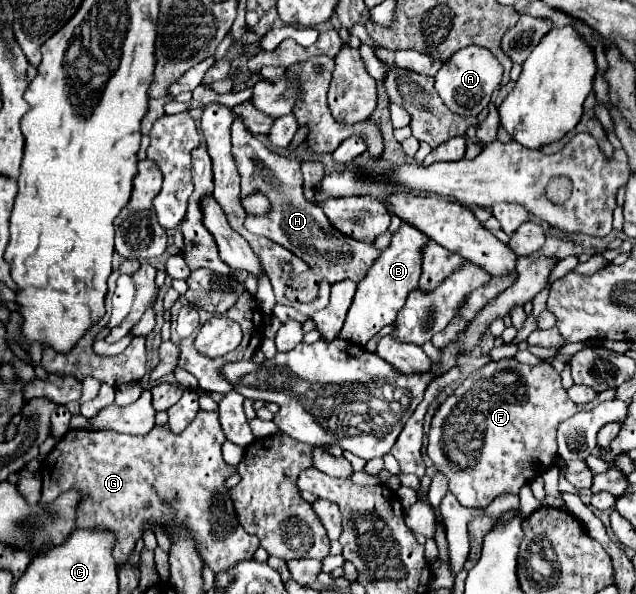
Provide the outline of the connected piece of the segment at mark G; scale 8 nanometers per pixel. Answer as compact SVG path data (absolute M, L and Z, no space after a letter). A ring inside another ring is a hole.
M199 411L197 413L197 417L193 419L193 423L183 431L183 433L179 433L179 435L173 435L171 433L171 429L167 427L167 425L155 425L147 435L143 435L143 437L135 437L135 435L123 435L123 433L113 433L113 431L89 431L89 429L71 429L67 435L63 435L63 439L55 445L55 449L45 457L45 461L43 461L43 465L41 465L41 477L43 477L43 493L41 493L41 505L43 507L47 507L49 503L53 503L63 491L67 491L67 489L71 489L71 487L77 487L77 489L81 489L83 493L85 493L85 497L83 497L83 501L81 501L81 507L79 507L79 511L77 511L77 525L81 527L81 529L109 529L111 533L115 533L115 545L113 545L113 559L117 561L117 563L121 563L121 561L125 561L127 557L129 557L129 553L135 549L135 541L139 539L139 537L143 537L143 531L141 531L141 525L143 525L143 521L145 519L153 519L153 521L157 521L161 527L163 527L163 519L167 517L167 521L169 521L169 515L171 515L171 521L173 521L173 517L175 517L175 521L183 521L189 529L191 529L191 533L193 533L193 537L195 537L195 541L197 541L197 549L199 549L199 553L201 553L201 559L213 569L213 573L221 573L221 571L225 571L225 569L229 569L229 567L233 567L237 561L243 561L243 559L251 559L253 557L253 553L255 553L255 549L259 547L259 541L257 541L257 537L253 537L253 535L249 535L249 533L245 533L245 529L237 523L237 515L235 515L235 509L233 509L233 503L231 503L231 497L229 497L229 491L225 489L225 485L223 485L223 481L229 477L229 475L233 475L235 473L235 467L231 467L231 465L227 465L225 461L223 461L223 455L221 455L221 445L223 445L223 441L225 441L225 433L223 433L223 429L221 429L221 423L219 423L219 415L217 415L217 411Z

